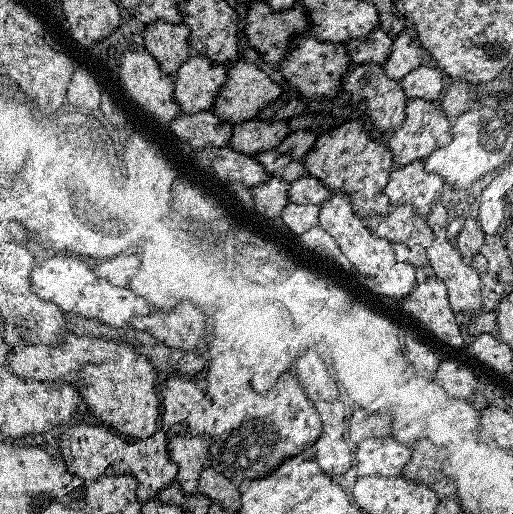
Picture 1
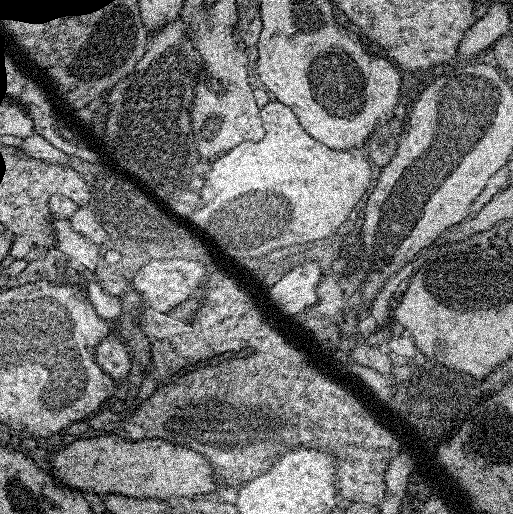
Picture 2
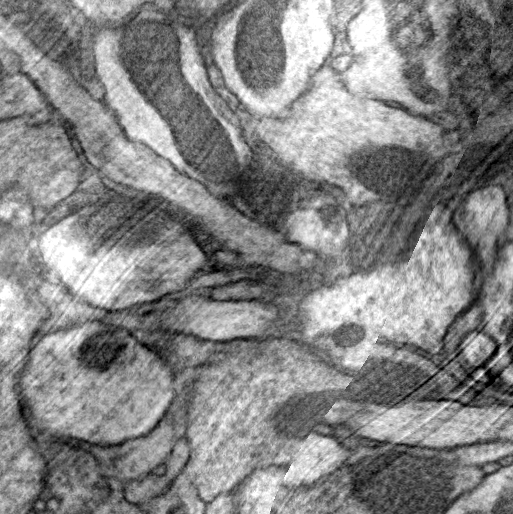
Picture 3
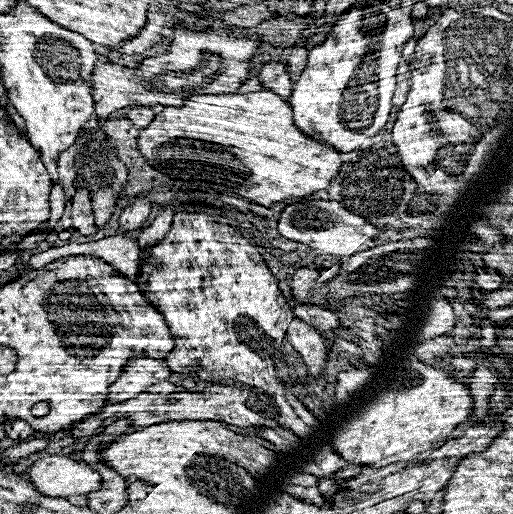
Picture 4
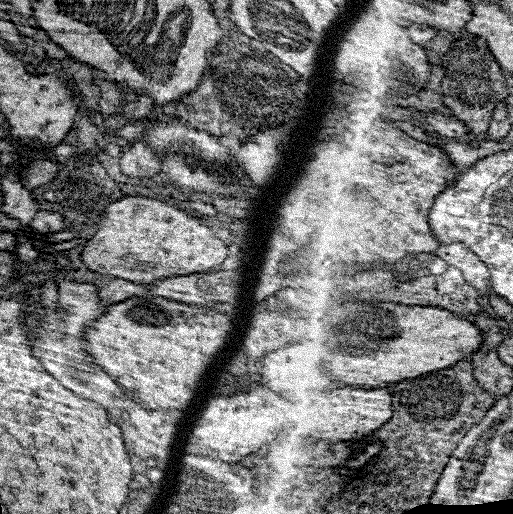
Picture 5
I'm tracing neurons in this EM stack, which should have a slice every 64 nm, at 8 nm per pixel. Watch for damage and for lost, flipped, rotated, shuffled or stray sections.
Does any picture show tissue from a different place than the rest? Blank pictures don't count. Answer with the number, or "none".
1

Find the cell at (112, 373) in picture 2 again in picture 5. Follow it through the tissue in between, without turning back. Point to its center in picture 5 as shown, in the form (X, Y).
(458, 255)

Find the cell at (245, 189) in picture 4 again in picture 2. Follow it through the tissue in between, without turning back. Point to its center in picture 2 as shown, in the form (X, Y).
(289, 188)

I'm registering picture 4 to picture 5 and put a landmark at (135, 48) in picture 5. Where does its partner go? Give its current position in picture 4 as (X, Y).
(447, 172)

